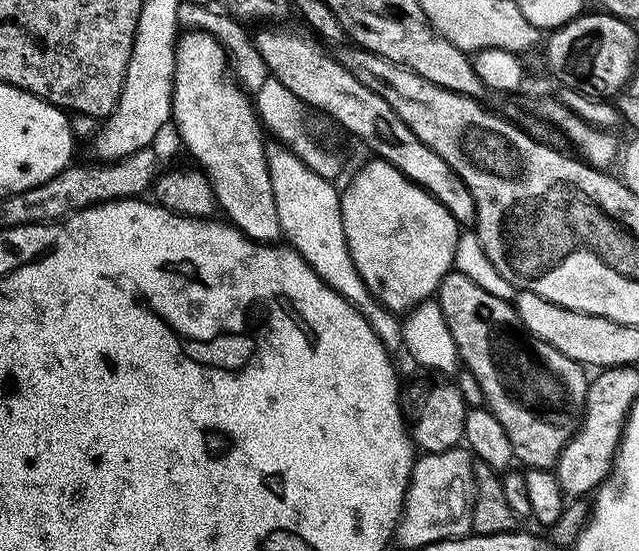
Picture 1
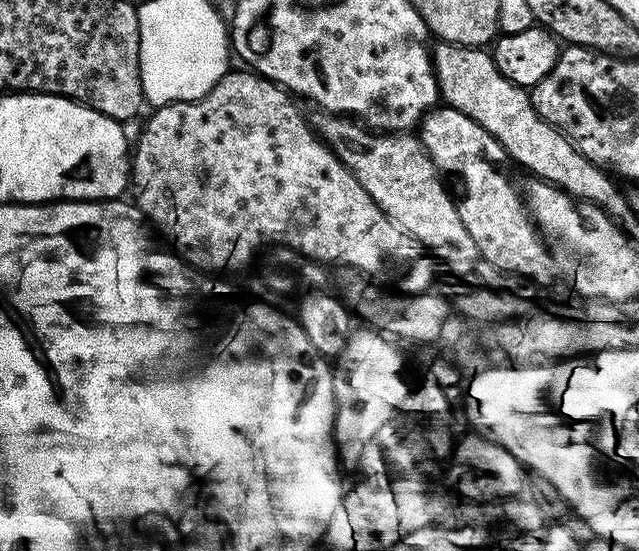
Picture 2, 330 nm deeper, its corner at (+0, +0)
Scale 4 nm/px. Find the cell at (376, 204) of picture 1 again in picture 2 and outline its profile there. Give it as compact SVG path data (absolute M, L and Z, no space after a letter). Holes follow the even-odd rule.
M376 330L353 331L348 345L340 351L334 364L332 385L336 399L336 451L345 469L364 460L364 451L386 422L397 419L400 407L408 396L408 384L404 381L404 360L387 335Z

